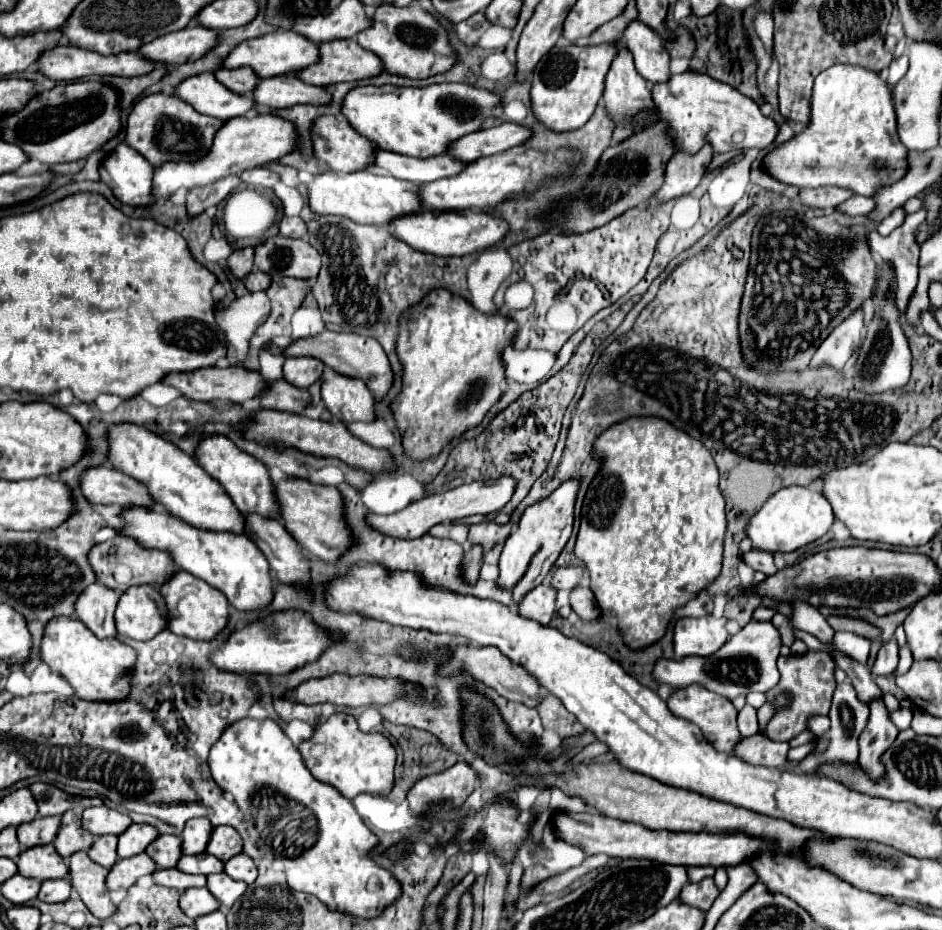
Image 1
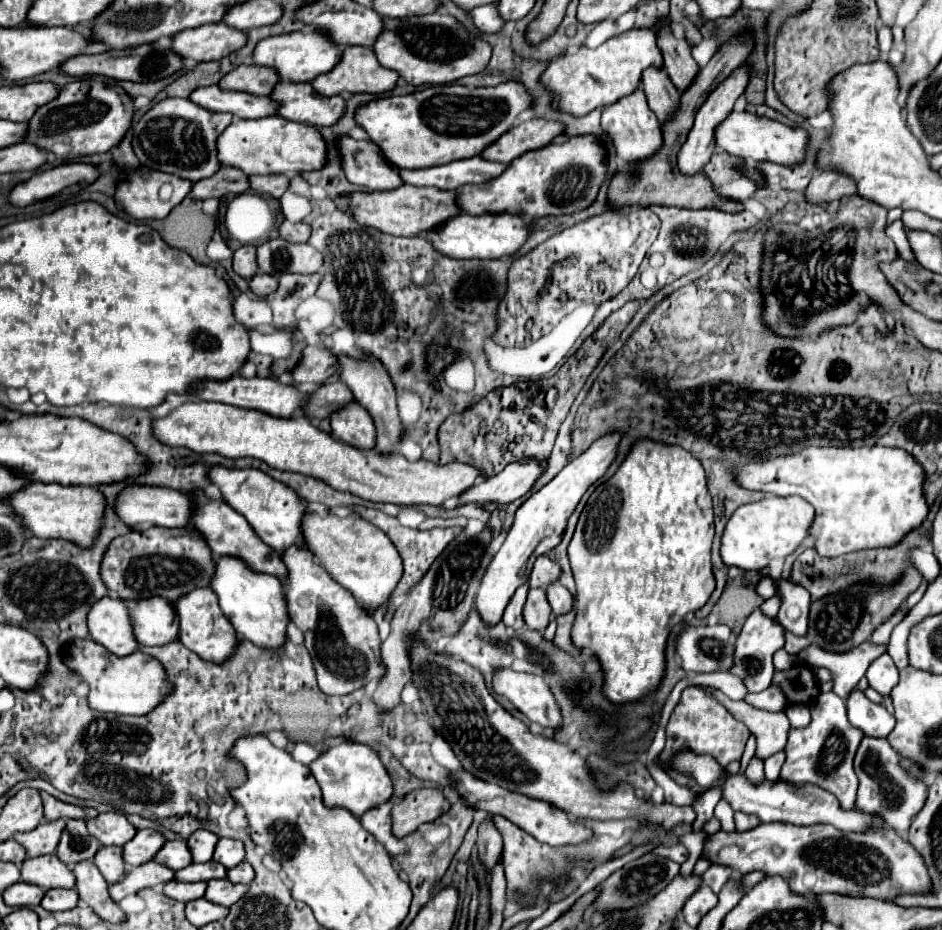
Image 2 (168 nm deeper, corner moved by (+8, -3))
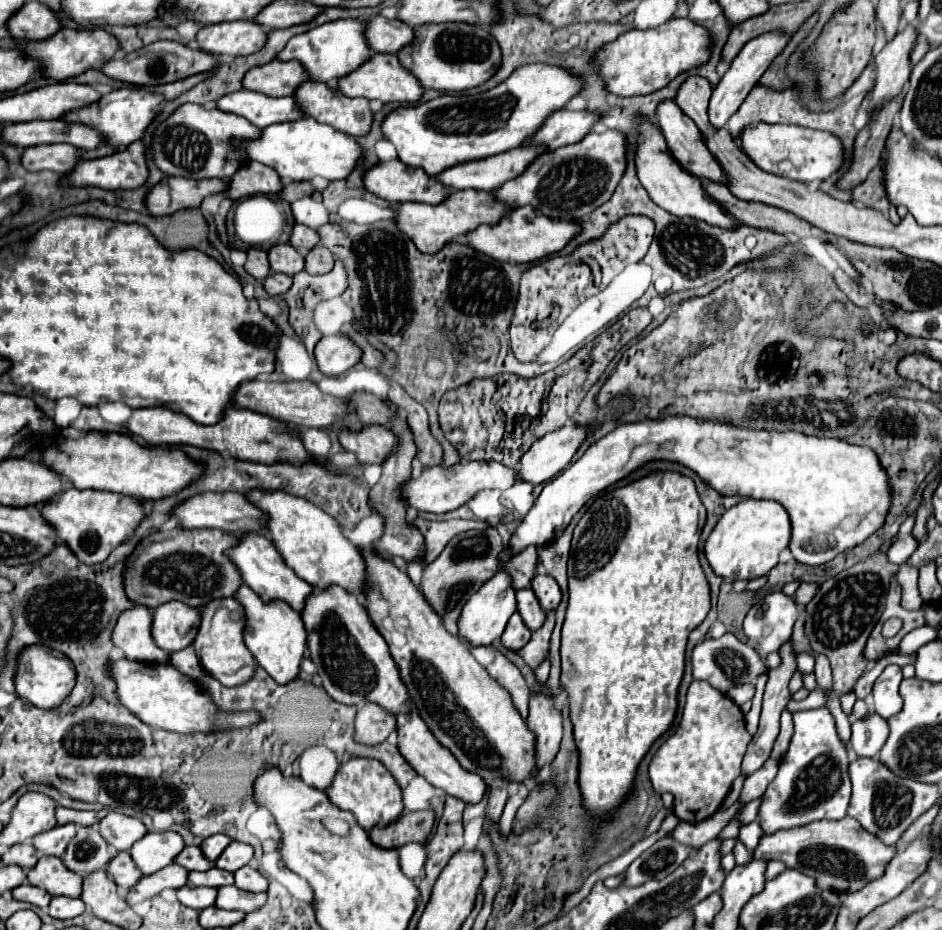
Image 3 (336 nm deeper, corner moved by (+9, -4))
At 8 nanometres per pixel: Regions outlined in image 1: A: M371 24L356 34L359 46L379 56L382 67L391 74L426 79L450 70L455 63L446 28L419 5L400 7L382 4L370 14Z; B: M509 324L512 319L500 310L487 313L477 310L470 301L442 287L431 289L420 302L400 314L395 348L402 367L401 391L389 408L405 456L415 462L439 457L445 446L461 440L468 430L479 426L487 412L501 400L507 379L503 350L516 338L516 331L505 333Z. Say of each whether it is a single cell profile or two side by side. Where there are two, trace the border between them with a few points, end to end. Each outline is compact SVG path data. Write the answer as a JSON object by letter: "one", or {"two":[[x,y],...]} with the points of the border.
{"A":"one","B":"one"}

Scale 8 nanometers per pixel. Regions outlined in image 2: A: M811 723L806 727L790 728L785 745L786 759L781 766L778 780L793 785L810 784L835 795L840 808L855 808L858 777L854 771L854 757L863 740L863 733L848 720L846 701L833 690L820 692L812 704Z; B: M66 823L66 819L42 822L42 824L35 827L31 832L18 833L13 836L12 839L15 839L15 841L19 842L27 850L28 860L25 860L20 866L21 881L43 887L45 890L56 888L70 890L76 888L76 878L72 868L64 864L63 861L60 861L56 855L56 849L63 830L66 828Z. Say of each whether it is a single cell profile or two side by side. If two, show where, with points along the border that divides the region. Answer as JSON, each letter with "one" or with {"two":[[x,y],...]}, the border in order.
{"A":"one","B":{"two":[[55,853],[52,852],[28,858]]}}

